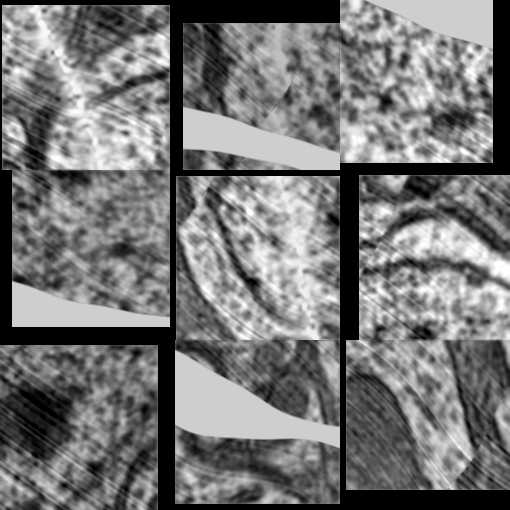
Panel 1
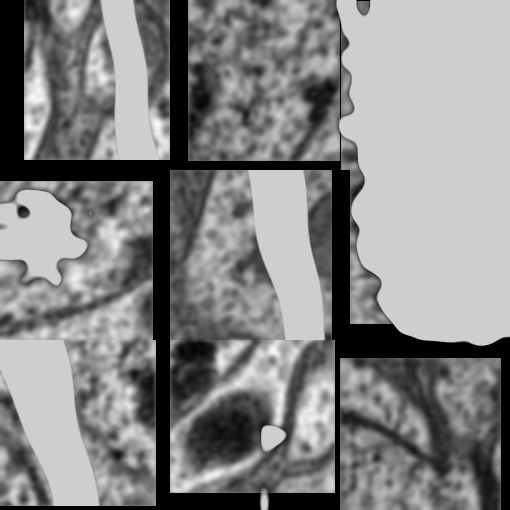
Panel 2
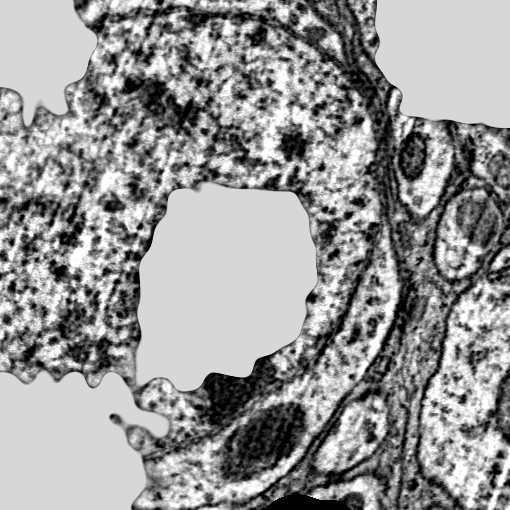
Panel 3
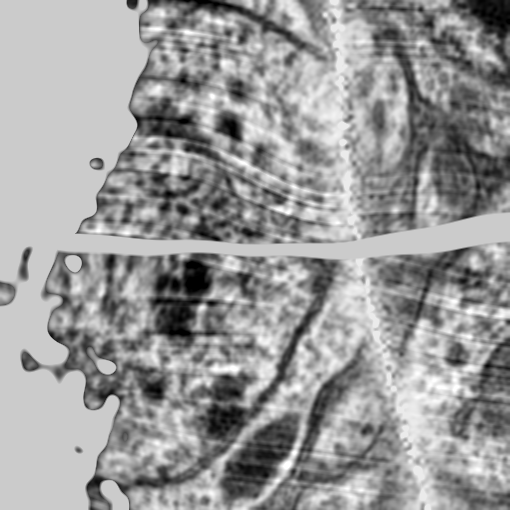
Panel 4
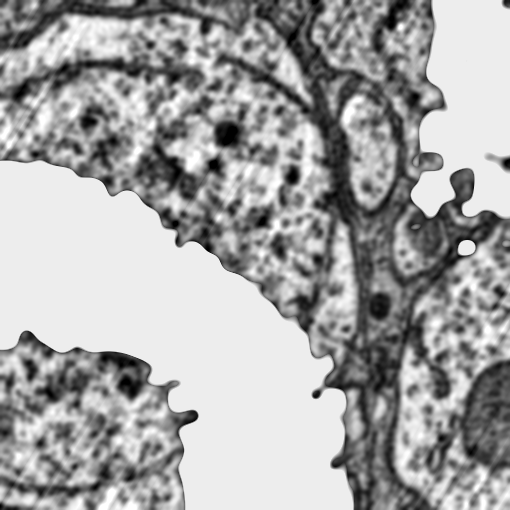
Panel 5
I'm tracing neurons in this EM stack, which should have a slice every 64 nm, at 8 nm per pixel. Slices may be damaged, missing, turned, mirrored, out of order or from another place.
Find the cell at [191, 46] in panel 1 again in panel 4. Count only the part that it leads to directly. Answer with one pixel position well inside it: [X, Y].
[383, 96]

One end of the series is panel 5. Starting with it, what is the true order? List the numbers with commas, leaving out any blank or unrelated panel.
5, 4, 2, 1, 3

